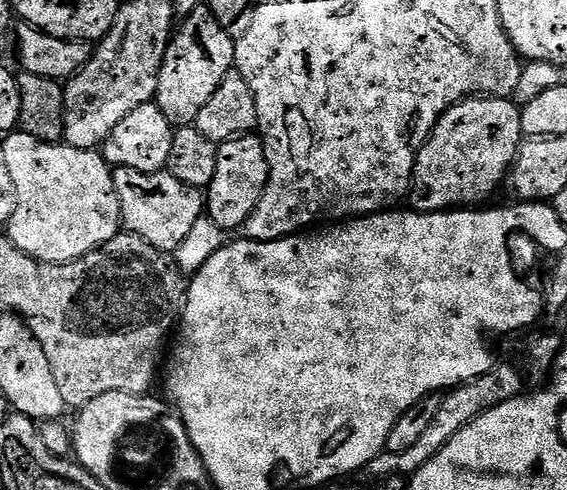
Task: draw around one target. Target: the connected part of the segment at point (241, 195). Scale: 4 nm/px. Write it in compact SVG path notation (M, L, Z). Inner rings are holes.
M237 136L218 145L216 174L204 196L204 208L210 220L227 230L241 229L252 210L256 210L269 177L268 158L264 154L261 136Z

